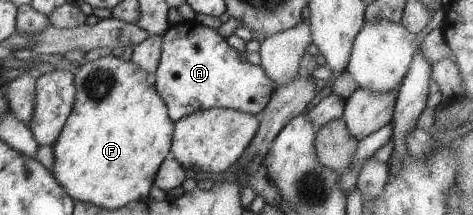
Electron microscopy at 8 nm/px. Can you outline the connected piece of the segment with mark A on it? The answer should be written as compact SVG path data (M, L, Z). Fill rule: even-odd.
M194 20L183 21L169 25L162 36L153 86L173 123L191 112L209 108L231 109L254 115L265 108L273 91L273 82L269 76L265 76L261 65L238 58L239 52L215 29Z

